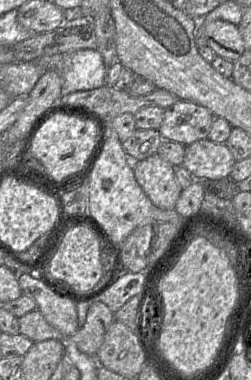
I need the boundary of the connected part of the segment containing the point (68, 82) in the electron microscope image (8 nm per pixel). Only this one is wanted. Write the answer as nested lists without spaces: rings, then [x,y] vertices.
[[[83,49],[72,54],[44,56],[37,62],[46,69],[62,72],[61,96],[93,90],[105,85],[106,64],[97,49]]]

